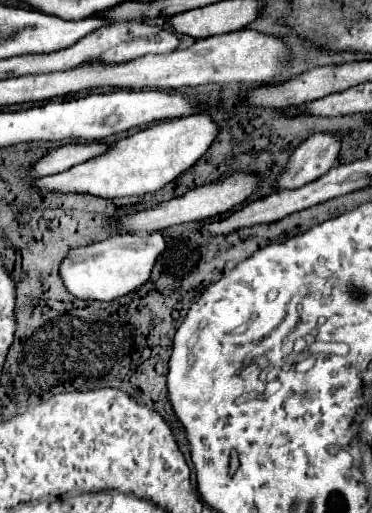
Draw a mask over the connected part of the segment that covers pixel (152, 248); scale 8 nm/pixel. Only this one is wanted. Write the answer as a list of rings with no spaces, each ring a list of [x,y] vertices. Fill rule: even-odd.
[[[162,232],[152,234],[118,234],[108,240],[68,250],[60,262],[60,278],[64,288],[80,300],[110,302],[134,292],[138,286],[150,280],[152,268],[166,250],[166,236]]]

